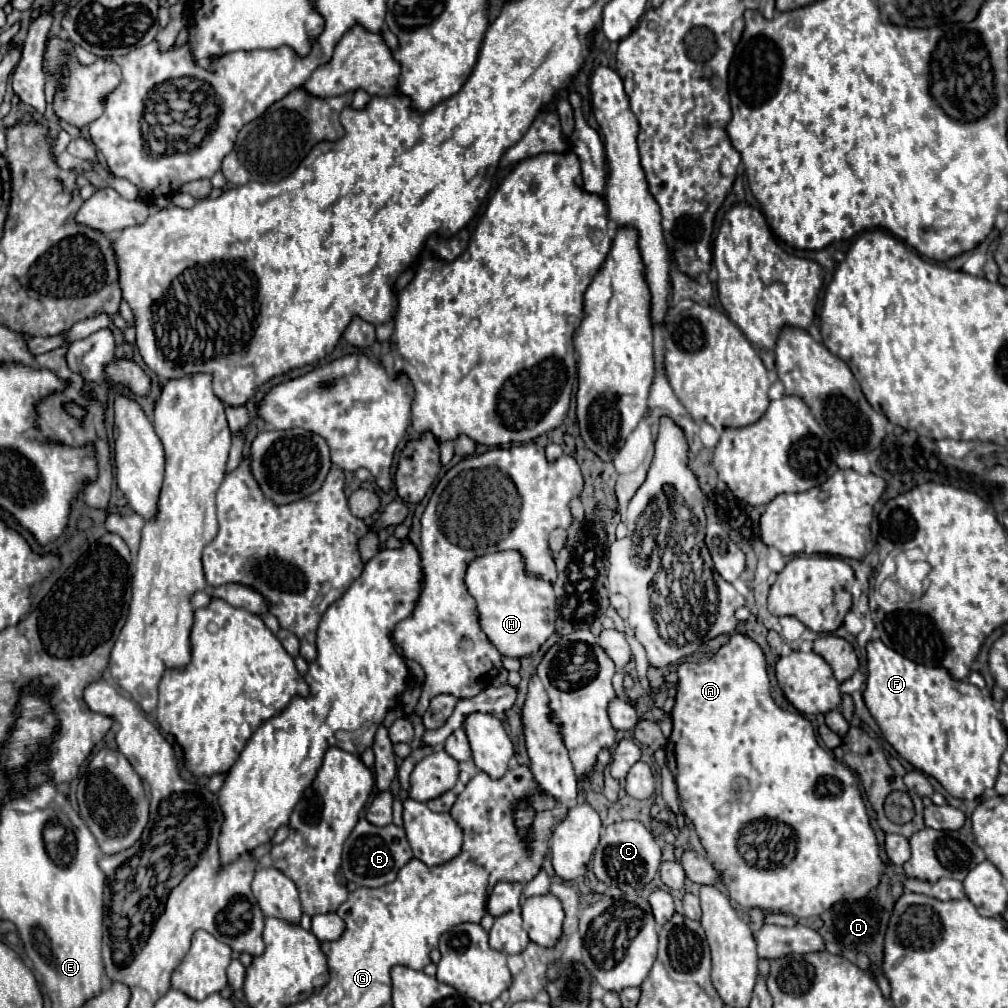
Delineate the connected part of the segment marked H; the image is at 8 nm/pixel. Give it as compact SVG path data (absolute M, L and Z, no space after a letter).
M505 550L475 558L467 566L465 584L477 602L483 632L503 656L523 658L531 652L537 652L539 646L553 634L557 618L553 584L531 574L525 568L521 552Z

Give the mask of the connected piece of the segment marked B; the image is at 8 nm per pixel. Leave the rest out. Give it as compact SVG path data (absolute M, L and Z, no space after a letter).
M365 818L357 822L353 832L343 844L343 874L347 880L355 882L357 886L369 886L369 888L379 888L397 878L397 872L413 858L413 852L407 844L405 830L389 824L385 828L377 828L369 824Z

